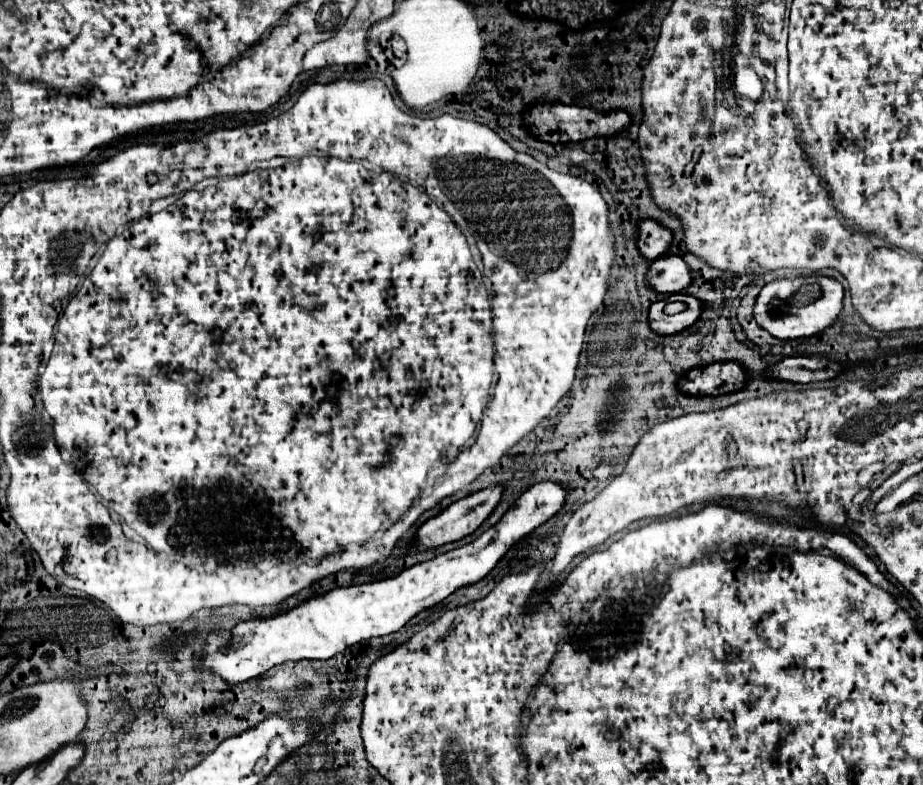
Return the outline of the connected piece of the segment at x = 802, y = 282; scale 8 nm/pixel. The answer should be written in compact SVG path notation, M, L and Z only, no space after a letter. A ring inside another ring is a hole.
M793 277L767 283L755 303L755 321L759 327L779 339L811 337L831 327L843 309L843 285L831 277Z

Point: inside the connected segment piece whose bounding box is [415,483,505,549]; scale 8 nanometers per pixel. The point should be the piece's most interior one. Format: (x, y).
(461, 518)

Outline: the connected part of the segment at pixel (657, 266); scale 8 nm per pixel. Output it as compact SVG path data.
M667 253L651 261L647 281L649 287L659 293L679 293L691 285L693 273L691 267L679 255Z

